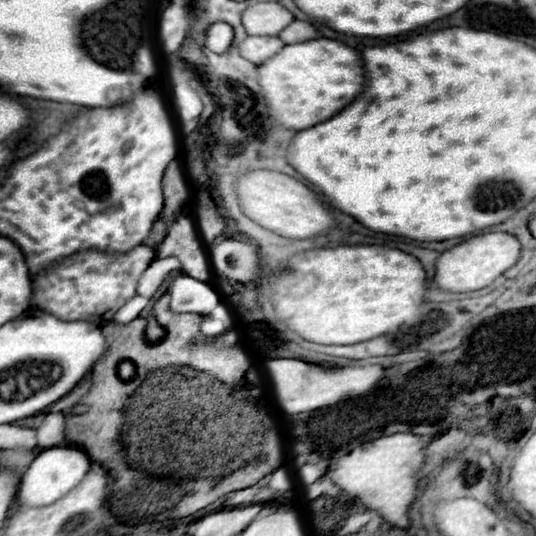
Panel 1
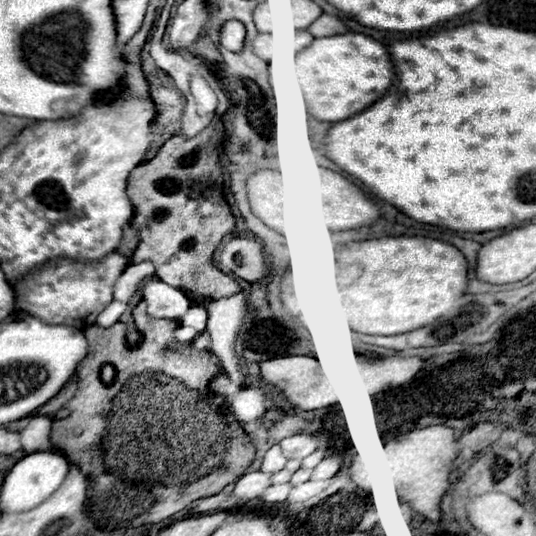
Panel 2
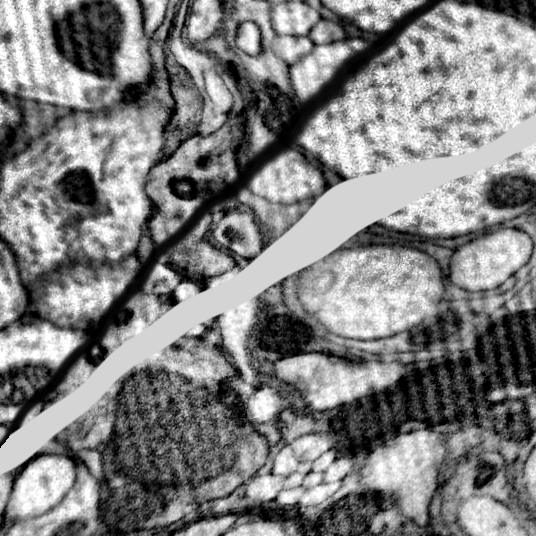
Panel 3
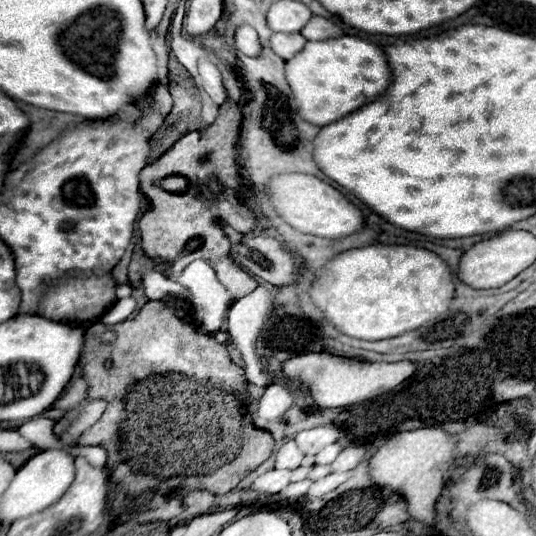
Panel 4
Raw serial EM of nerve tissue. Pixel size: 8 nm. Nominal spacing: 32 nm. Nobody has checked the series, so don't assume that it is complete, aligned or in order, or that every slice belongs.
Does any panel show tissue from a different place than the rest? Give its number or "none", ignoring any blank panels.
none

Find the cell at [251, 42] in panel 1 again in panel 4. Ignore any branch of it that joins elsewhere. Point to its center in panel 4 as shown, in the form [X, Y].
[287, 45]

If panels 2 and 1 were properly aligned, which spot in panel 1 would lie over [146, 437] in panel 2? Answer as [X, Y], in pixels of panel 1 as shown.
[172, 431]

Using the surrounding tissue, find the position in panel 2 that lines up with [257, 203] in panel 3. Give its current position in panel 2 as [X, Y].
[267, 233]

